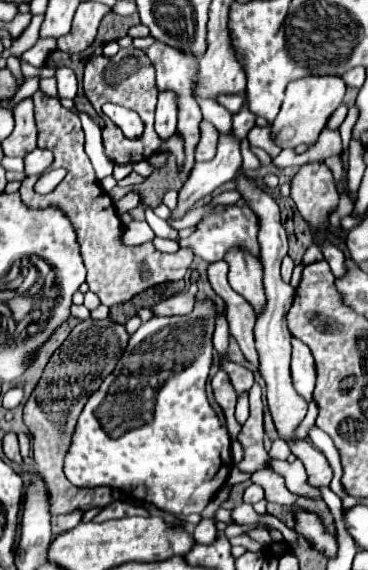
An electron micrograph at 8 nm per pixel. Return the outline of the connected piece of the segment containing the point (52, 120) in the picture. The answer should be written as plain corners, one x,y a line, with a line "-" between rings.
36,91
32,97
34,101
34,117
38,125
38,147
46,147
54,153
52,169
66,167
68,175
62,179
62,183
48,195
38,195
32,187
38,181
38,177
28,175
22,181
20,195
22,201
34,209
58,205
62,207
80,241
80,251
84,257
84,265
88,269
86,283
90,285
90,291
96,293
106,307
128,303
132,297
140,295
142,291
168,283
168,281
180,281
184,279
186,271
190,269
194,261
194,253
188,247
180,247
176,253
162,253
158,251
152,241
142,245
124,245
124,225
122,219
116,213
116,207
110,199
110,195
98,185
98,179
94,175
92,163
84,151
84,131
80,117
66,107
60,105
56,97
46,97
42,91

